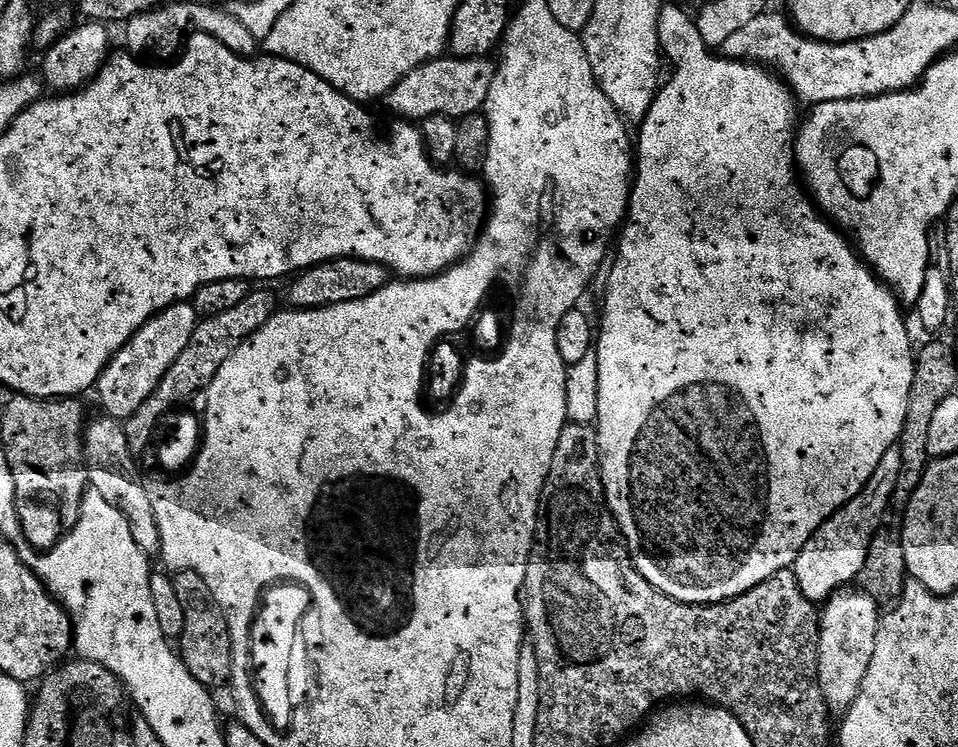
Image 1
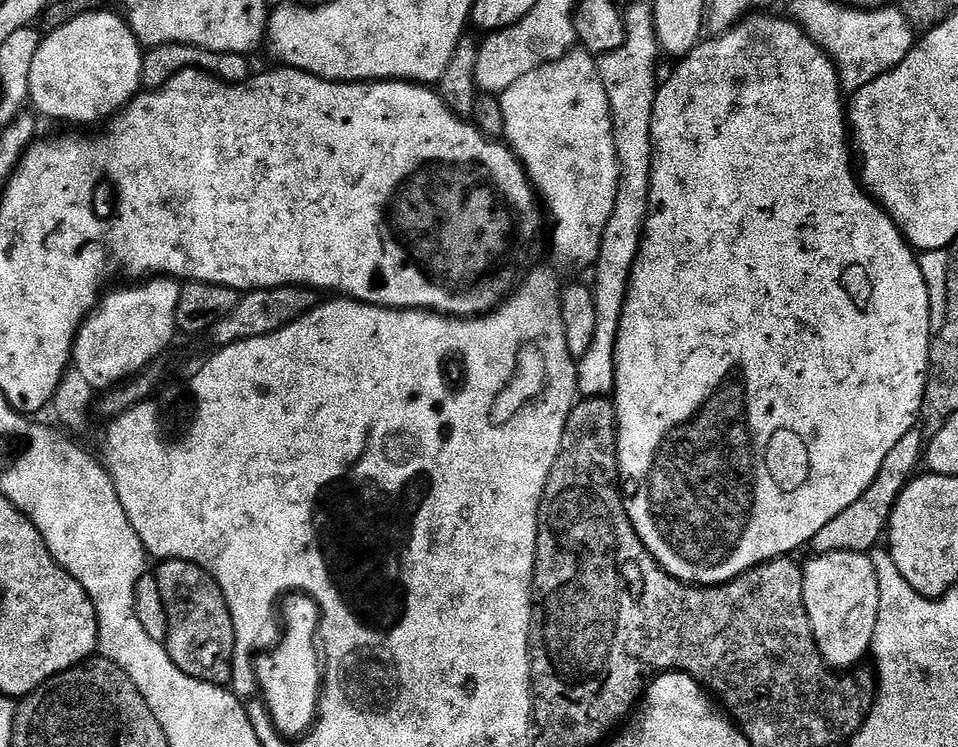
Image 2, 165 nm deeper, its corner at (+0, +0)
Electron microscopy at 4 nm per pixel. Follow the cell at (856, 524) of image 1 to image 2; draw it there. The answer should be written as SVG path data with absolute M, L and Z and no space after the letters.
M923 431L907 432L894 445L894 450L890 450L890 454L886 454L886 462L882 462L882 470L878 470L878 478L874 478L870 490L866 490L866 494L862 494L862 498L858 498L858 502L847 507L842 514L838 514L838 517L834 518L833 522L828 522L815 535L812 543L813 549L817 553L836 551L871 553L872 549L881 543L882 537L889 527L896 500L902 495L909 481L913 479L915 468L921 467L925 447L926 437Z

